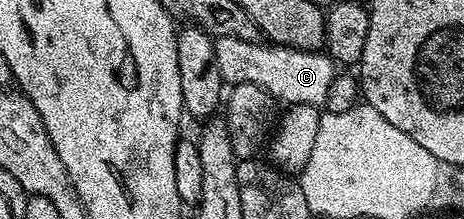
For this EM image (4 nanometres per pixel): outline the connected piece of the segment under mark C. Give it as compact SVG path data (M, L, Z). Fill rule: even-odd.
M230 35L215 39L215 56L224 84L257 85L283 105L319 107L330 97L335 83L337 64L322 50L298 51L290 45L270 45L265 41L249 43Z

